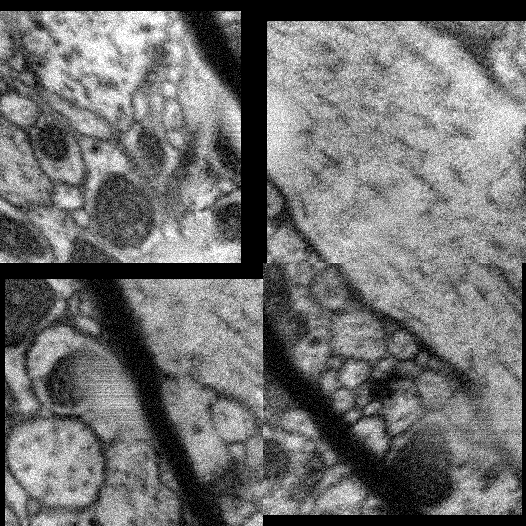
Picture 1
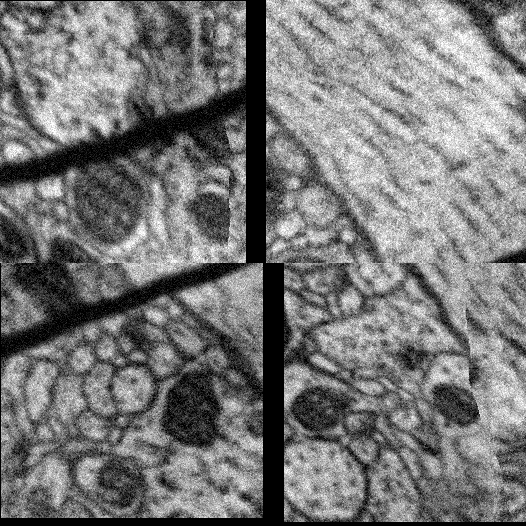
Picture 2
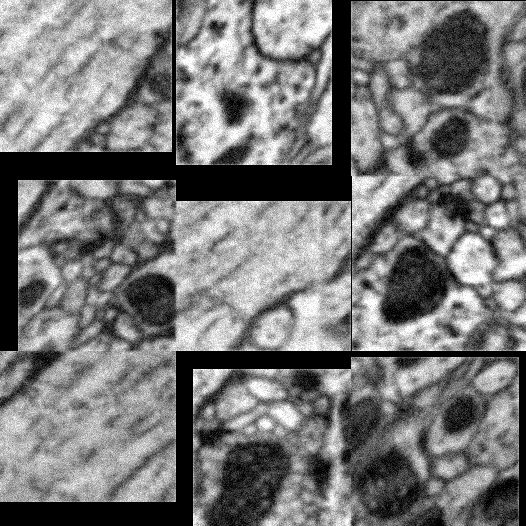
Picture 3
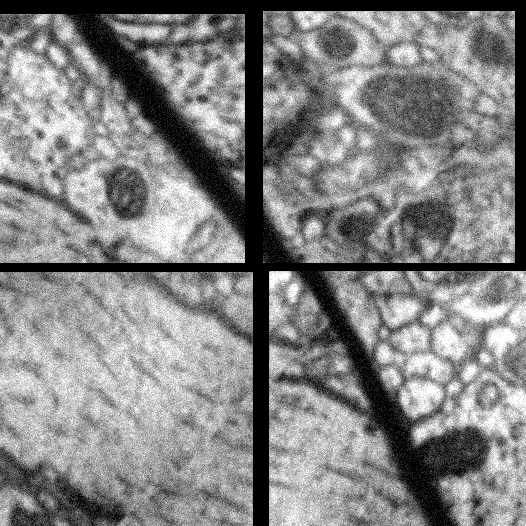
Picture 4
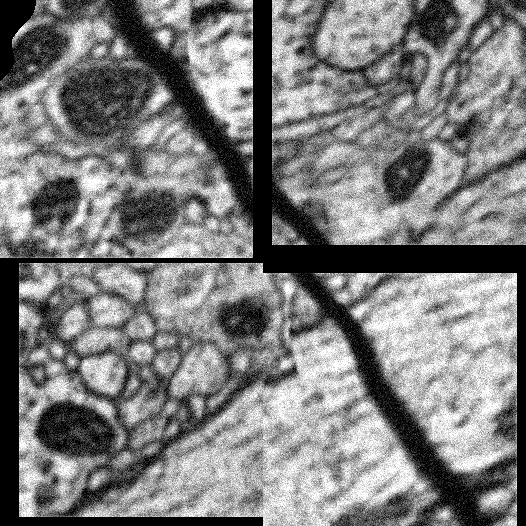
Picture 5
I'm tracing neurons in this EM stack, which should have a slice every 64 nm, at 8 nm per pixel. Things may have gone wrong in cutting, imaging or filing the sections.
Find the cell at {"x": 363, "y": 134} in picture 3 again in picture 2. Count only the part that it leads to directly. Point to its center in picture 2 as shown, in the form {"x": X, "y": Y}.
{"x": 71, "y": 400}

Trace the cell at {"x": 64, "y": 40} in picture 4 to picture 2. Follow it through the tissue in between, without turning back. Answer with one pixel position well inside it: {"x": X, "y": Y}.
{"x": 316, "y": 403}

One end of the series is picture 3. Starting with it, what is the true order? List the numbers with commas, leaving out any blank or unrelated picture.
3, 1, 2, 5, 4

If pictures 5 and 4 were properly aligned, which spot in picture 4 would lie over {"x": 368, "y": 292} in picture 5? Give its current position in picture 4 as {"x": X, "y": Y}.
{"x": 149, "y": 276}

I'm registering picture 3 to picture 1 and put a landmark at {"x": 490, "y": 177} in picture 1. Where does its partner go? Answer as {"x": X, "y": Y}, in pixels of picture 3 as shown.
{"x": 27, "y": 475}

